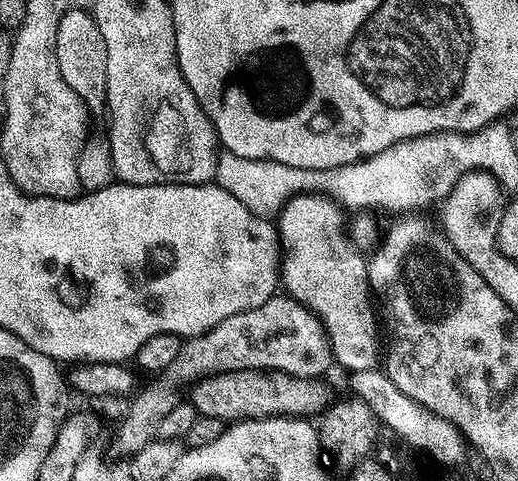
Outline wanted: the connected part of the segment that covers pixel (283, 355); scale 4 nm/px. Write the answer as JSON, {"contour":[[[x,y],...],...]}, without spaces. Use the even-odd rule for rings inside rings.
{"contour":[[[274,296],[266,304],[258,304],[258,308],[226,316],[222,324],[187,339],[166,374],[185,384],[205,374],[239,370],[277,370],[299,378],[320,378],[333,366],[331,346],[316,315],[290,297]]]}

